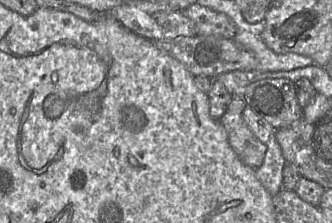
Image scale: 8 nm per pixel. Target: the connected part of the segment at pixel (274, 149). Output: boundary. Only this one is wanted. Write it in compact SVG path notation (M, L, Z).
M271 135L266 143L267 151L262 165L255 169L257 179L272 196L283 188L283 168L286 163L281 147L274 135Z

